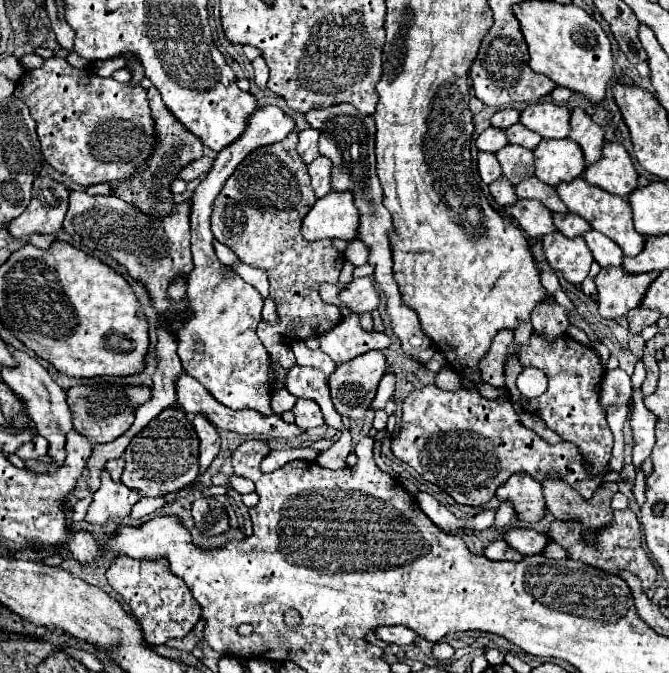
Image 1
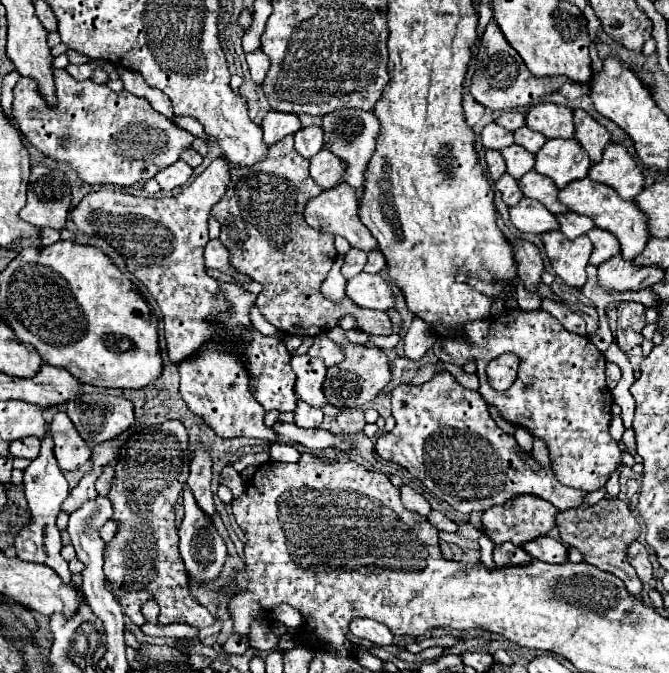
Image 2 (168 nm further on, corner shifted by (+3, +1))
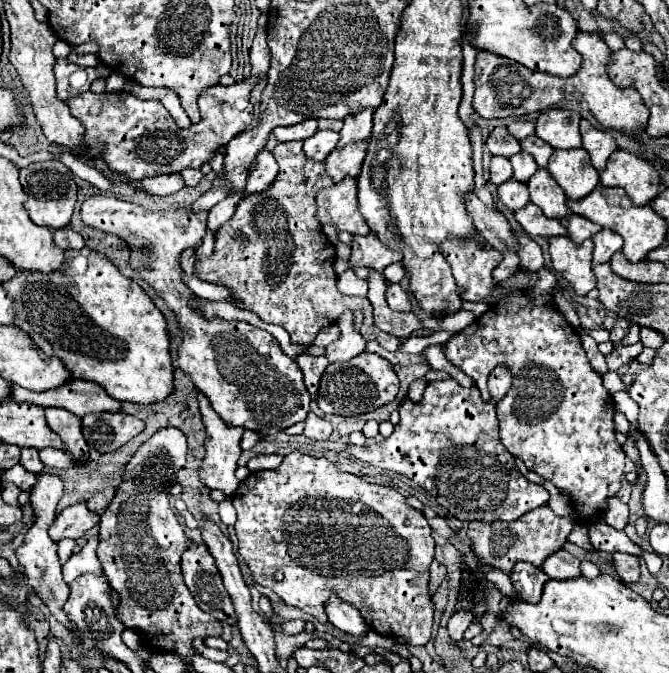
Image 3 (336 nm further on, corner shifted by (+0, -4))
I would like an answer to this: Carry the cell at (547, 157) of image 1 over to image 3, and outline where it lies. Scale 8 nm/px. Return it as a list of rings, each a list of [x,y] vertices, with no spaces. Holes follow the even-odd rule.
[[[556,149],[550,157],[548,171],[564,189],[568,199],[582,199],[600,183],[598,171],[592,167],[588,153],[580,149]]]

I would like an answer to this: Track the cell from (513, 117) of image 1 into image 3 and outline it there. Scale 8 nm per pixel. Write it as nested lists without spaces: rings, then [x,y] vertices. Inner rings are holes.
[[[514,121],[514,123],[508,125],[508,131],[510,131],[518,141],[522,141],[522,139],[534,135],[534,123],[530,123],[530,121]]]

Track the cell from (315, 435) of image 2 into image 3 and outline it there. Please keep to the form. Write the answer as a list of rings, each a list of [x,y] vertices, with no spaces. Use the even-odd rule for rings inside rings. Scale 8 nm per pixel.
[[[454,379],[434,381],[426,387],[424,397],[420,403],[406,401],[398,407],[400,423],[394,427],[394,433],[388,439],[378,443],[368,443],[362,447],[348,447],[348,451],[356,457],[366,461],[368,465],[382,467],[404,475],[424,487],[438,505],[446,507],[448,513],[464,523],[470,521],[514,521],[520,515],[542,507],[548,503],[550,495],[542,485],[530,483],[526,477],[518,475],[514,457],[508,455],[504,445],[498,439],[498,419],[496,419],[496,401],[484,401],[480,397],[478,387],[462,387]]]

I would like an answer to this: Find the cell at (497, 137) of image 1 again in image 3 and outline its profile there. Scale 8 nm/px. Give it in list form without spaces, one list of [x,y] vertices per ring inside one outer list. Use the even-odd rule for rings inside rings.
[[[496,127],[486,139],[486,147],[492,155],[502,155],[502,157],[512,157],[520,151],[520,143],[508,133],[506,127]]]

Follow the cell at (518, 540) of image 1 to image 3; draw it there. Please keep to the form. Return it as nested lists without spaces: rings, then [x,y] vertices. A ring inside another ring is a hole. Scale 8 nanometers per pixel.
[[[560,549],[556,551],[554,555],[550,555],[544,565],[542,565],[542,571],[550,577],[550,579],[576,579],[580,577],[580,561],[570,555],[568,551]]]

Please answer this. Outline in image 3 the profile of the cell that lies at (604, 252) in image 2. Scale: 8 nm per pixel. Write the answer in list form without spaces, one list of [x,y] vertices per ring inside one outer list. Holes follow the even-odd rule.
[[[602,229],[592,237],[594,241],[594,263],[606,263],[610,257],[622,249],[622,237],[618,233],[612,233],[610,229]]]

